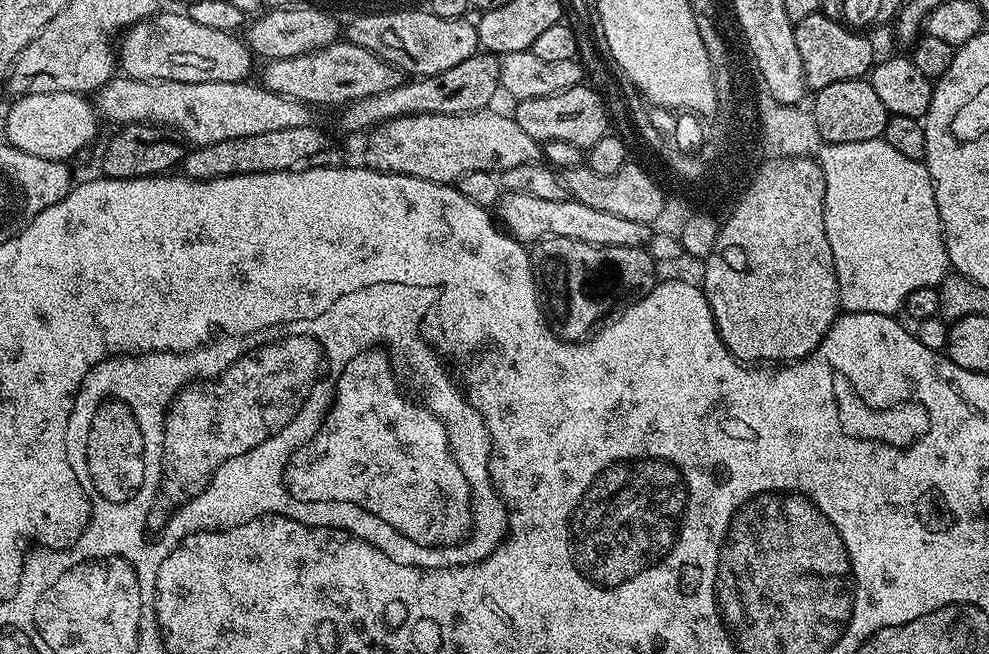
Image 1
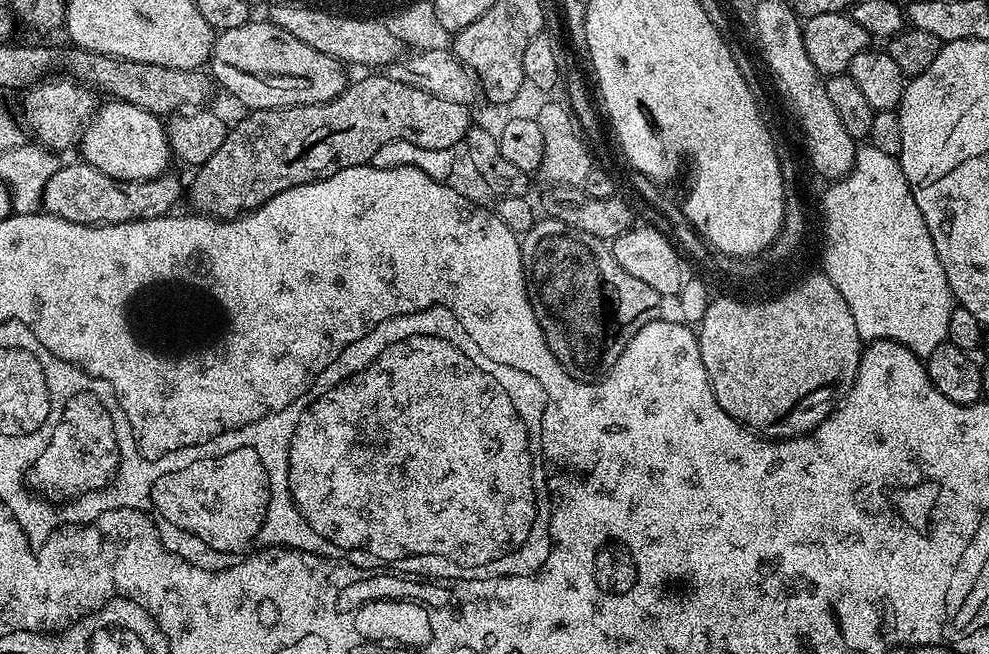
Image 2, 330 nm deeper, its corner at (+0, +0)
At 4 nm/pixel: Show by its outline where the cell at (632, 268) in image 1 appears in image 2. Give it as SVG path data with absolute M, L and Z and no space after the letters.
M544 218L533 224L529 232L523 233L520 253L524 280L528 284L528 300L554 358L558 358L560 365L576 380L594 384L604 379L606 369L620 357L622 350L628 345L634 325L652 314L647 312L654 311L662 304L658 290L646 286L646 282L634 278L634 274L626 274L626 270L618 266L611 247L605 241L599 240L594 234L571 228L560 220Z

